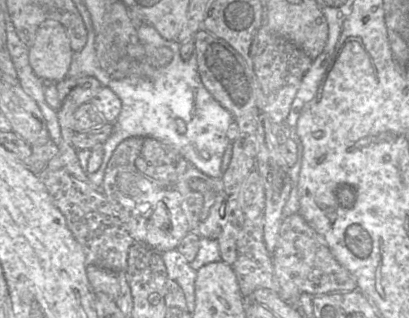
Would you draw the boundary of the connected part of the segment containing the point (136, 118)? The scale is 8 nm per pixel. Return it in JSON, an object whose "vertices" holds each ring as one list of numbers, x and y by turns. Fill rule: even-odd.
{"vertices":[[151,25,137,28,137,35,144,44,164,48,172,53,170,61,163,63,151,76,117,80,110,78,98,64,95,51,95,34,88,32,88,40,81,51,73,53,67,78,92,76,103,87,110,88,122,102,121,112,114,123,112,135,103,144,104,157,101,166,88,175,90,181,101,186,109,160,115,148,132,137,151,137,174,147,184,158,211,178,222,178,224,152,230,141,227,130,234,123,233,116,223,108,203,85,195,55,188,60,180,56,177,40,166,40]]}

